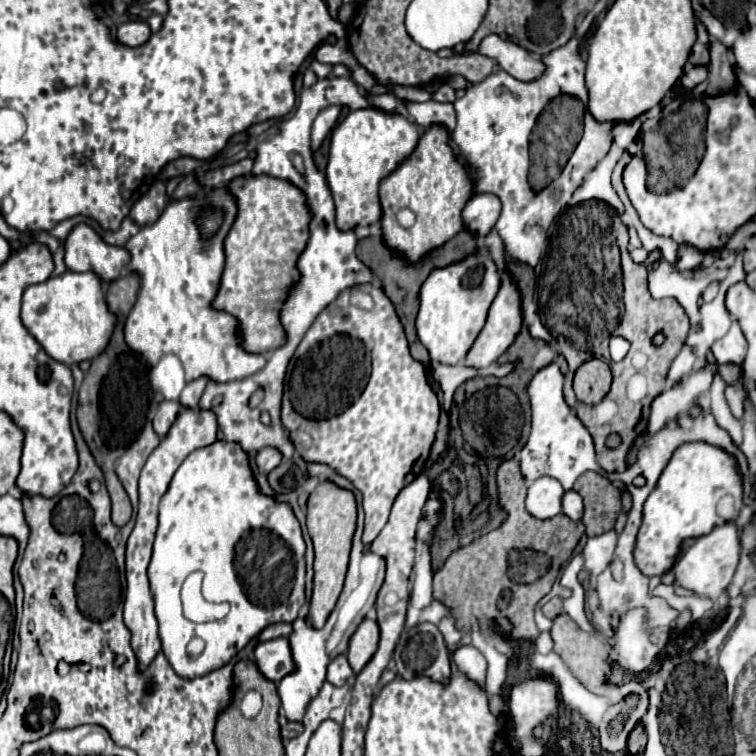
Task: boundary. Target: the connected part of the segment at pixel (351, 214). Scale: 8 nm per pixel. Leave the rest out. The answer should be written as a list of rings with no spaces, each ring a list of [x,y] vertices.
[[[361,108],[333,130],[327,164],[327,184],[331,188],[337,208],[337,228],[353,230],[355,226],[369,226],[381,220],[379,182],[389,176],[417,146],[419,128],[403,114],[389,114],[379,108]]]

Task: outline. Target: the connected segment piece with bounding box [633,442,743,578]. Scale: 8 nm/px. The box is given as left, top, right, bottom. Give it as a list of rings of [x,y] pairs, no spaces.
[[[683,444],[663,470],[657,488],[649,494],[643,508],[643,524],[635,542],[635,564],[645,576],[663,576],[673,568],[685,538],[697,538],[723,524],[717,516],[717,502],[721,496],[733,496],[741,504],[743,486],[737,462],[711,444]]]

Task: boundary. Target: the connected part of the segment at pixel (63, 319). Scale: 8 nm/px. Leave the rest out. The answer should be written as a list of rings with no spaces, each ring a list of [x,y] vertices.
[[[71,272],[51,276],[41,284],[33,284],[23,294],[21,318],[25,328],[45,348],[45,352],[67,366],[99,356],[115,328],[115,314],[105,302],[101,280],[95,272]]]

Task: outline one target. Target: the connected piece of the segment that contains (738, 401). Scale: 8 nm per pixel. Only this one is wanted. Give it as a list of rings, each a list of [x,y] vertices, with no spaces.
[[[731,384],[725,388],[725,398],[727,398],[727,404],[733,412],[735,418],[741,418],[743,416],[743,400],[745,400],[747,392],[743,390],[741,384]]]

